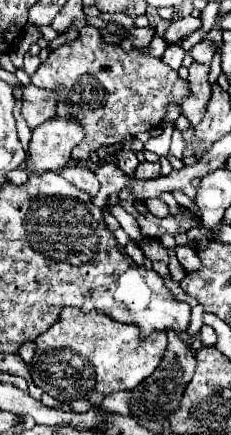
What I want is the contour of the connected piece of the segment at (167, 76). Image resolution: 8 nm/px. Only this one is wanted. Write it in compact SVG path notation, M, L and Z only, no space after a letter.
M93 26L81 28L79 36L73 42L65 42L59 48L51 50L49 58L31 76L31 82L39 88L59 90L57 116L75 116L79 122L83 122L85 138L83 138L83 142L79 142L73 148L75 160L87 160L89 152L97 150L99 146L123 144L123 142L135 138L139 132L155 130L165 120L167 106L169 104L181 104L183 100L187 100L187 92L191 92L189 82L183 80L177 74L177 70L167 66L161 58L143 54L143 50L139 50L139 48L125 52L119 44L105 42L103 34Z

